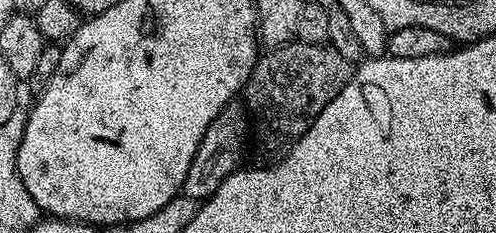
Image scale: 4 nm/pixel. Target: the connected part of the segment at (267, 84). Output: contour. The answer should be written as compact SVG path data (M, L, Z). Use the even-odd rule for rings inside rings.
M291 42L280 48L271 48L265 54L259 55L250 81L244 89L244 103L252 117L252 128L258 131L258 152L263 161L277 162L283 160L289 152L304 138L304 134L320 118L324 106L344 90L352 75L351 61L346 60L337 50L326 44L300 44Z

